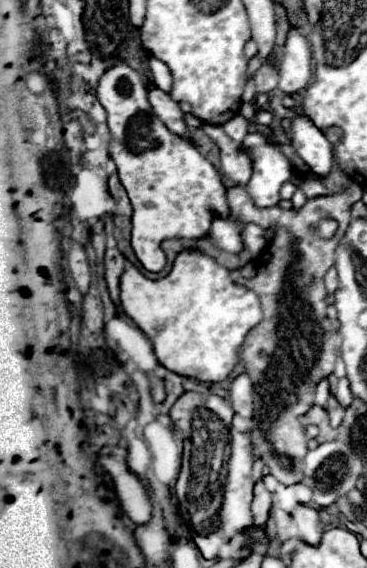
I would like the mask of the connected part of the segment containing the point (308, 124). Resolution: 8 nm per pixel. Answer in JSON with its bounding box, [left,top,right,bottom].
[269,95,333,175]

